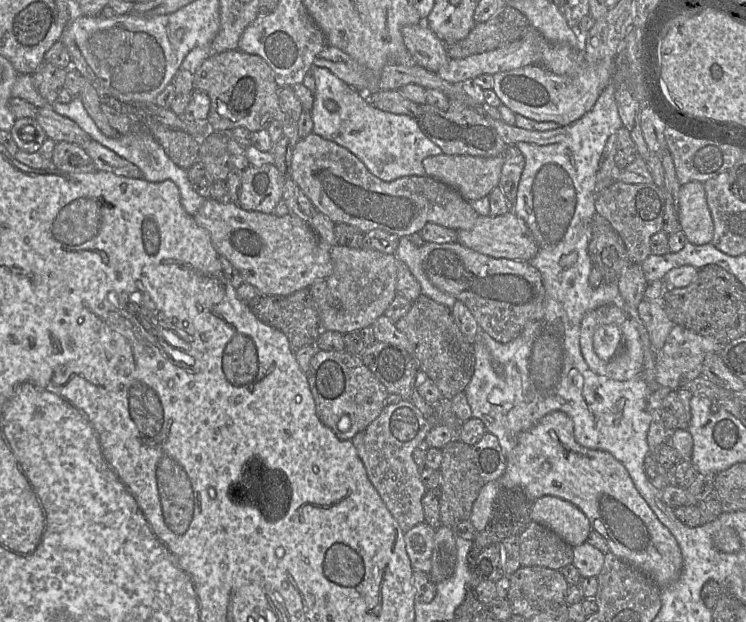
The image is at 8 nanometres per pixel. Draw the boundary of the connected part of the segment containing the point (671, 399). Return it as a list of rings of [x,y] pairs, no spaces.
[[[686,389],[671,390],[662,400],[659,418],[668,432],[687,430],[691,421],[690,399],[693,395]]]

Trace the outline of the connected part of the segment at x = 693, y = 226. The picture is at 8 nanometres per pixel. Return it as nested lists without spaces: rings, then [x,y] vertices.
[[[691,181],[681,185],[678,221],[688,242],[694,245],[711,243],[714,223],[702,182]]]

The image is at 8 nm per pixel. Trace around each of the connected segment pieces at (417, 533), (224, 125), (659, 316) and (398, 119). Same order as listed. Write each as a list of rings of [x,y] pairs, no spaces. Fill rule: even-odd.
[[[419,523],[404,534],[406,552],[413,571],[430,573],[435,529]]]
[[[227,50],[204,60],[193,73],[193,87],[205,92],[210,98],[207,117],[213,132],[229,133],[236,127],[243,127],[251,133],[267,129],[273,121],[283,125],[283,134],[294,148],[298,143],[297,122],[292,121],[281,110],[279,90],[274,73],[269,65],[258,55],[241,50]]]
[[[643,299],[637,311],[649,334],[652,349],[658,353],[664,346],[674,323],[658,301]]]
[[[312,65],[310,69],[316,82],[311,109],[314,134],[349,150],[382,181],[391,182],[404,176],[427,176],[423,160],[443,152],[425,136],[414,117],[377,109],[369,103],[365,94],[350,88],[327,68]],[[326,99],[338,104],[335,112],[325,108]]]

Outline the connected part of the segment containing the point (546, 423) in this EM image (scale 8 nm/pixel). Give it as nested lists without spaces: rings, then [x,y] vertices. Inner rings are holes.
[[[565,412],[548,413],[532,428],[518,435],[516,446],[506,456],[504,474],[498,480],[485,483],[473,504],[469,521],[477,532],[486,527],[501,487],[520,487],[532,501],[543,496],[555,496],[571,502],[585,514],[591,528],[605,539],[610,552],[646,573],[660,588],[674,583],[682,572],[683,557],[676,539],[639,494],[625,467],[609,452],[578,444],[573,421]]]

